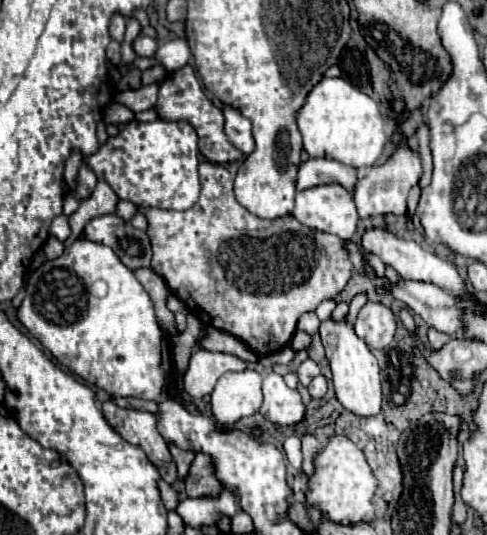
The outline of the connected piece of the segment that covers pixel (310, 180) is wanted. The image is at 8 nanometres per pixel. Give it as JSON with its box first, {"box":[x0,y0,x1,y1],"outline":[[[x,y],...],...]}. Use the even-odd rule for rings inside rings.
{"box":[296,158,356,192],"outline":[[[310,158],[298,166],[298,174],[296,174],[298,192],[312,188],[312,186],[338,184],[338,182],[344,188],[354,190],[354,186],[356,186],[354,168],[340,164],[338,160],[330,160],[330,158]]]}

